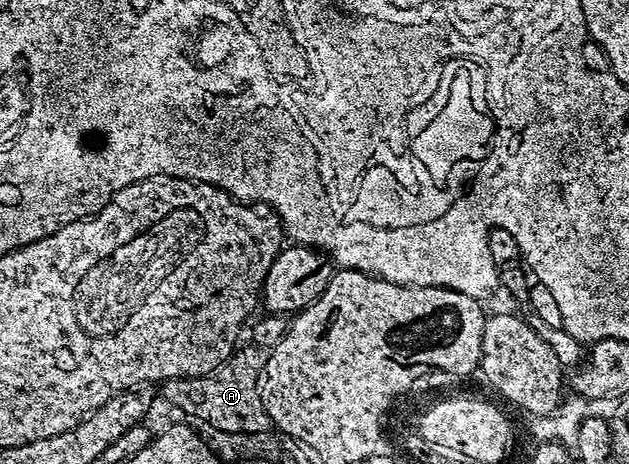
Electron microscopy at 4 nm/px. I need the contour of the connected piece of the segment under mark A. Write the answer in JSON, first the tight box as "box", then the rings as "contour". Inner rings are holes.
{"box":[161,345,273,434],"contour":[[[259,345],[248,346],[240,346],[232,351],[231,356],[221,365],[217,365],[217,369],[213,369],[208,375],[185,377],[184,379],[167,379],[161,384],[161,396],[172,403],[176,412],[183,415],[201,417],[202,420],[209,421],[210,424],[215,425],[217,429],[225,430],[228,433],[265,434],[270,432],[273,424],[263,404],[263,393],[261,390],[261,384],[267,369],[268,352]]]}

